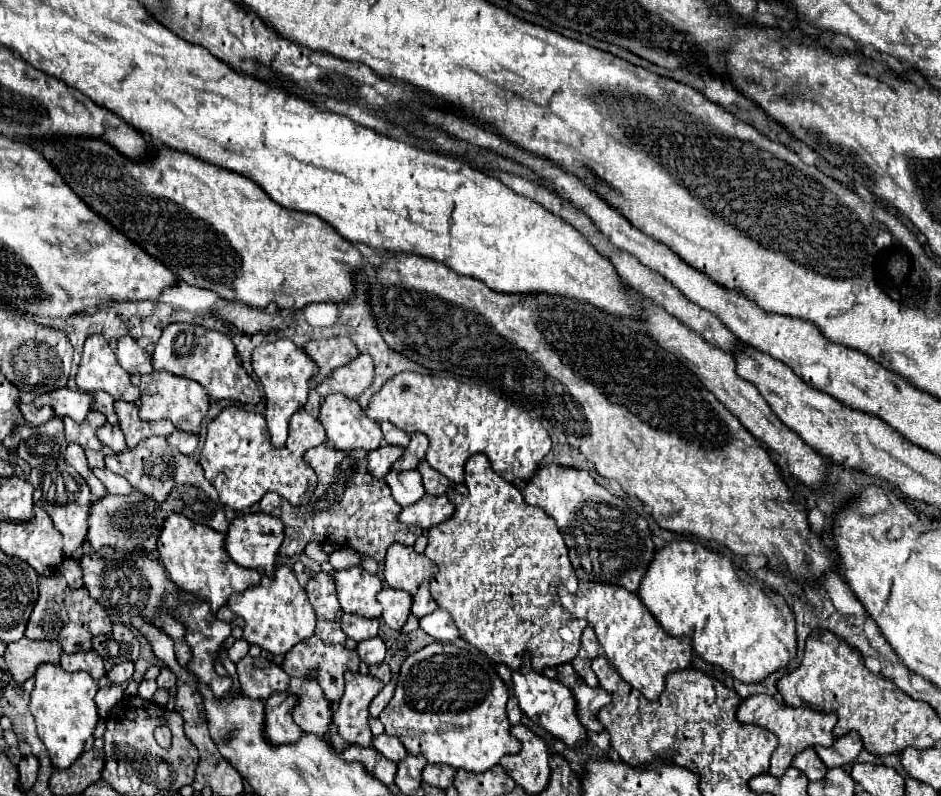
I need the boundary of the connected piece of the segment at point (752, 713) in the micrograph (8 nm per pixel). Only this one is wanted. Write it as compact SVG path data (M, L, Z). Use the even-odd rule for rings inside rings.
M754 694L742 700L736 718L744 724L756 724L762 726L778 736L778 748L772 754L772 764L770 764L770 774L772 776L782 776L786 768L792 764L792 758L802 752L804 748L810 746L830 746L834 742L832 728L836 726L836 716L834 714L824 714L824 712L814 712L810 708L790 708L790 706L780 706L776 698L766 696L766 694Z

